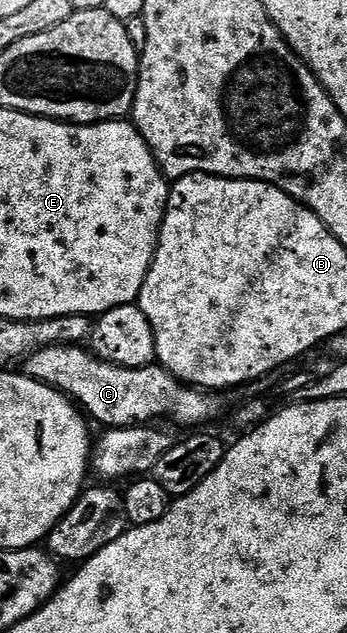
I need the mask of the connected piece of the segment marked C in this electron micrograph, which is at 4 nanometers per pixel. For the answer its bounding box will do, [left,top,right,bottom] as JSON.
[24,345,222,429]

